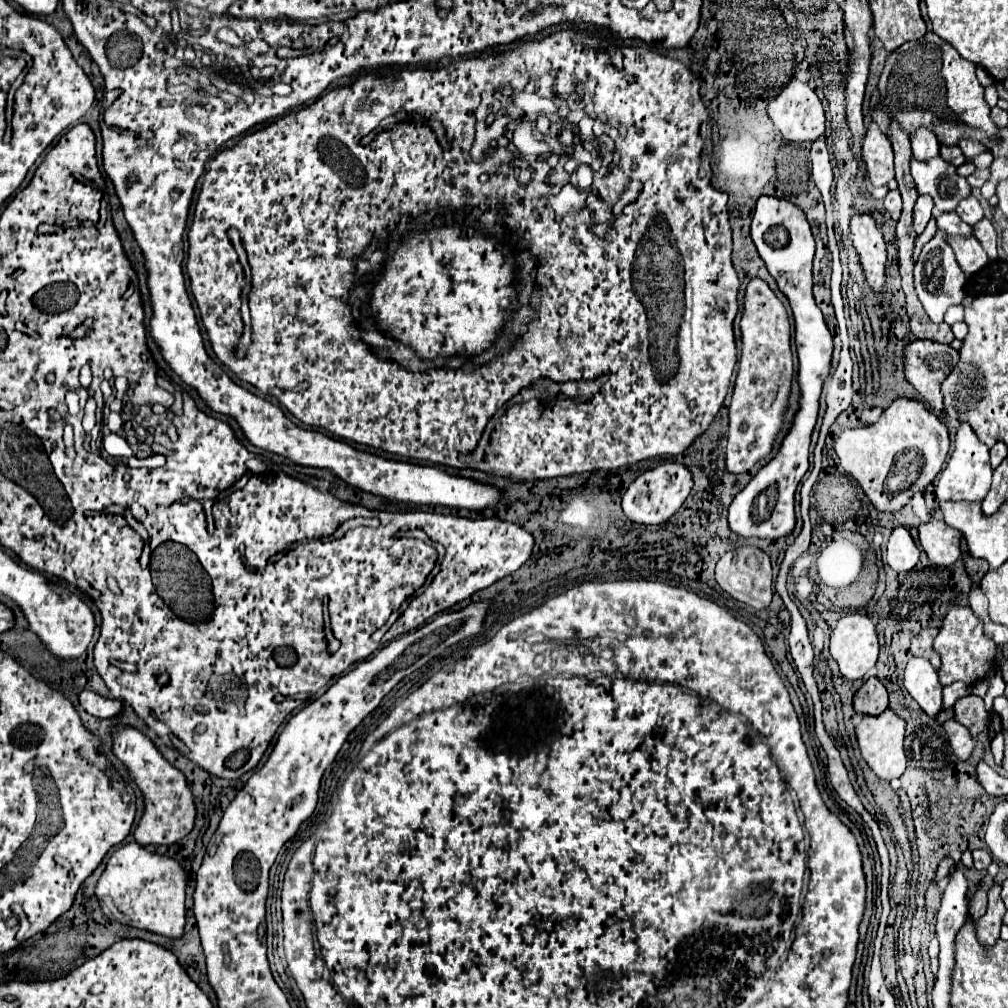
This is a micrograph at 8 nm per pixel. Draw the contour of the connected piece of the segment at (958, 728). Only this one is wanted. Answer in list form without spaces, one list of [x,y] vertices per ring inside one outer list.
[[[956,719],[944,721],[942,727],[944,727],[946,735],[948,735],[952,751],[958,755],[958,759],[966,761],[972,755],[972,749],[974,749],[974,739],[970,737],[968,729],[964,729],[964,725],[960,725]]]

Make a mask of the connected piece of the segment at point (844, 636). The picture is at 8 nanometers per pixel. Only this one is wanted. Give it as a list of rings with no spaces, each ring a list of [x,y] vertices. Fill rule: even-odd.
[[[860,613],[844,615],[830,635],[830,655],[846,679],[862,679],[876,665],[878,635],[874,623]]]

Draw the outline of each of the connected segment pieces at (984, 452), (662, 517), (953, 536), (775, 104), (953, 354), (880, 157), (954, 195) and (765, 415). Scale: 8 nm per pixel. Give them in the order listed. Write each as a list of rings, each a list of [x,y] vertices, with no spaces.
[[[962,423],[956,439],[954,439],[954,451],[952,457],[946,463],[946,469],[940,475],[938,487],[936,487],[936,497],[940,501],[982,501],[990,489],[992,481],[992,469],[990,469],[990,457],[988,457],[988,447],[972,433],[972,427],[968,423]]]
[[[670,461],[670,463],[662,463],[646,473],[642,473],[624,493],[622,497],[622,509],[624,515],[634,521],[634,523],[642,523],[642,525],[658,525],[668,521],[686,501],[688,493],[692,489],[692,473],[678,461]]]
[[[940,519],[918,525],[918,541],[934,565],[952,565],[960,559],[962,533]]]
[[[792,77],[782,89],[778,89],[778,95],[768,101],[766,105],[766,113],[770,117],[770,121],[784,133],[786,141],[814,141],[820,139],[824,135],[824,109],[820,99],[816,97],[816,93],[802,81],[798,81],[796,77]]]
[[[916,339],[904,347],[904,377],[936,411],[942,411],[940,383],[956,363],[958,351],[950,345]]]
[[[872,121],[866,127],[864,143],[862,143],[862,159],[866,163],[866,177],[872,187],[886,185],[894,179],[894,153],[888,137],[880,133],[880,127]]]
[[[942,157],[928,161],[910,161],[910,173],[920,195],[934,199],[936,211],[954,211],[960,199],[970,195],[970,185],[956,173],[956,167]]]
[[[752,279],[746,289],[742,329],[742,357],[736,377],[732,403],[728,407],[728,451],[726,471],[746,473],[764,453],[770,451],[776,439],[788,405],[788,393],[794,377],[792,351],[790,351],[790,321],[784,305],[762,279]]]

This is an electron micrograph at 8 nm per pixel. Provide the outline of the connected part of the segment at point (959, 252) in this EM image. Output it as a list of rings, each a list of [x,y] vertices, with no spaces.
[[[948,235],[946,241],[954,249],[956,261],[966,275],[976,273],[989,263],[988,255],[976,237],[952,237],[952,235]]]

